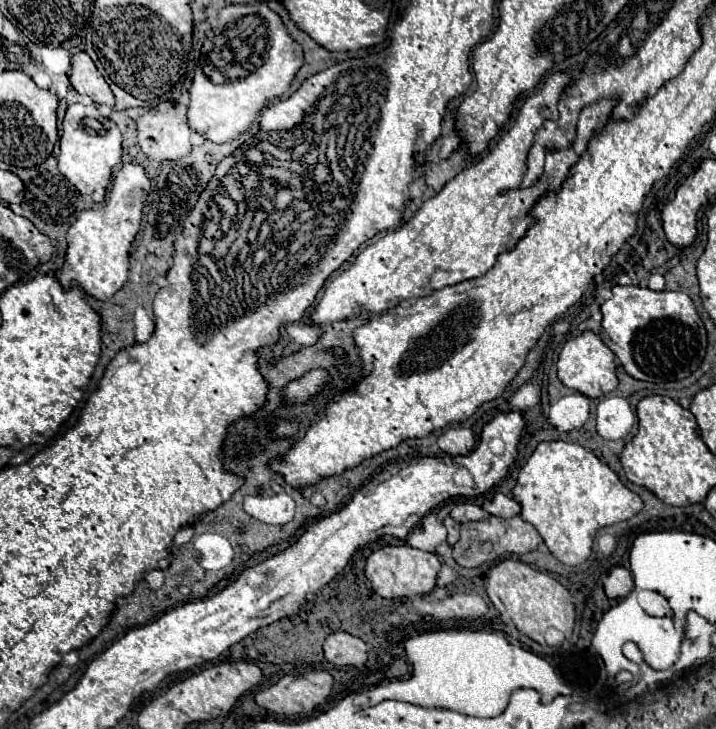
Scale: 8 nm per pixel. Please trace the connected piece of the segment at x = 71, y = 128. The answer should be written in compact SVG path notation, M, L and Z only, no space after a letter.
M72 104L66 110L62 120L62 136L60 136L60 154L58 154L58 170L80 190L80 194L90 196L92 202L104 202L106 188L110 186L112 168L120 162L122 136L118 126L100 116L94 104Z

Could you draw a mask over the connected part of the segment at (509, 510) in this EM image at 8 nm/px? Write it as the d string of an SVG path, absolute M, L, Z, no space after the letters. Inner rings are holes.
M496 492L496 494L492 494L492 498L488 498L484 502L484 510L488 510L494 516L500 516L500 518L512 518L512 516L520 514L520 502L514 500L512 496Z

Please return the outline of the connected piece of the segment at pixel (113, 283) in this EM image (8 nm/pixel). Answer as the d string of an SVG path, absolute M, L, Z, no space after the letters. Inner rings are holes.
M124 162L124 166L114 176L112 190L104 206L98 210L84 210L66 232L66 264L58 276L64 288L76 280L86 294L92 294L98 300L108 300L126 284L130 272L130 246L140 230L142 208L148 192L150 178L144 166L138 162Z

